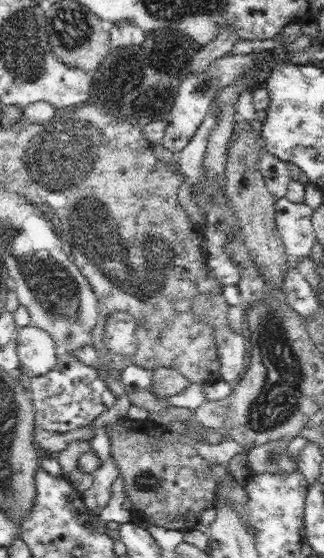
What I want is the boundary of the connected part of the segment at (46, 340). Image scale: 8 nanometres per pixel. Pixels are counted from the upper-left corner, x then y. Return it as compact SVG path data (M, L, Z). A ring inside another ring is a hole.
M31 324L17 327L16 347L21 367L36 376L54 369L59 350L47 331Z

